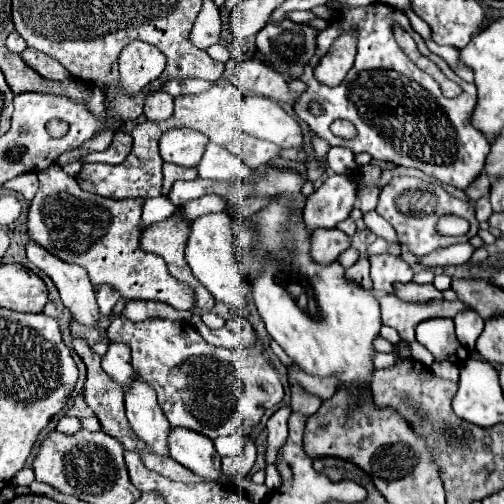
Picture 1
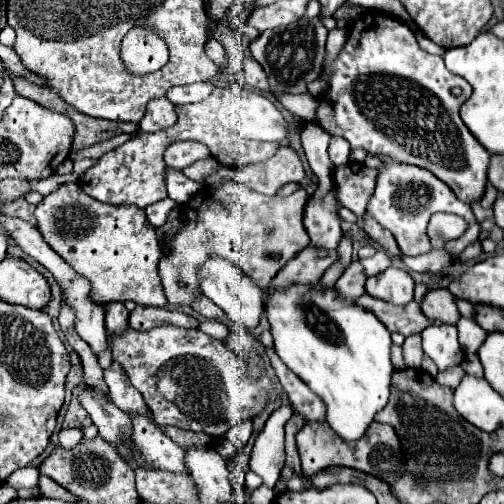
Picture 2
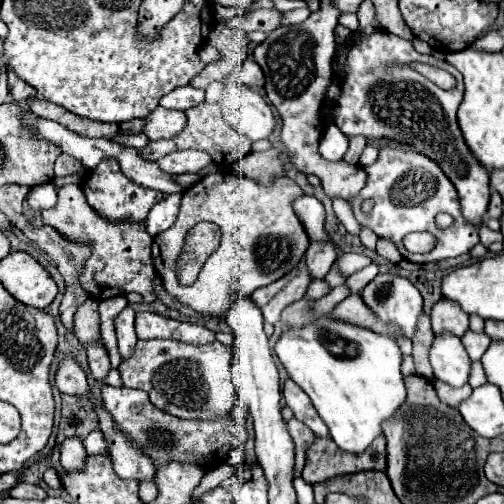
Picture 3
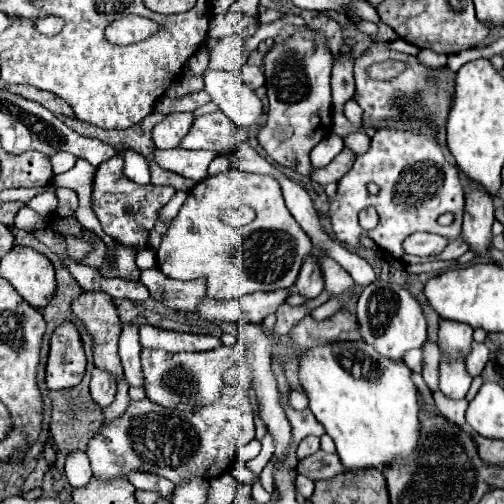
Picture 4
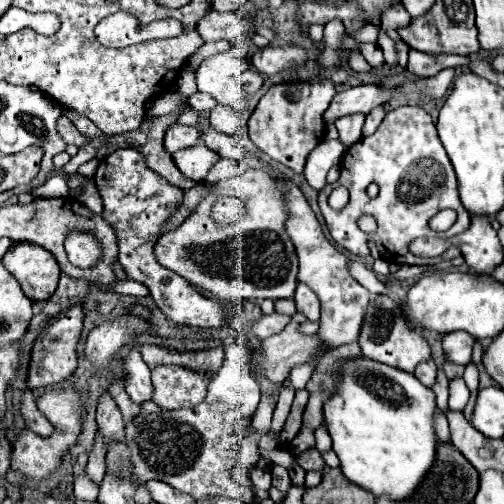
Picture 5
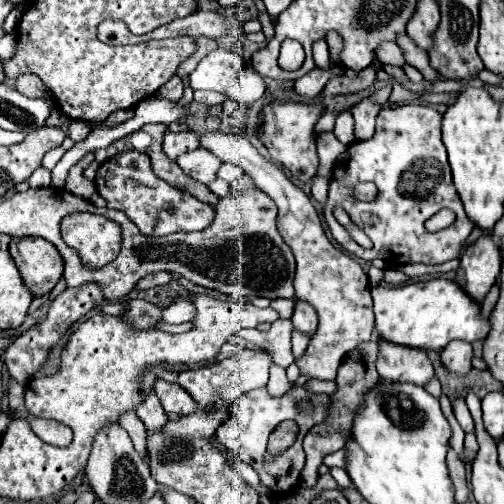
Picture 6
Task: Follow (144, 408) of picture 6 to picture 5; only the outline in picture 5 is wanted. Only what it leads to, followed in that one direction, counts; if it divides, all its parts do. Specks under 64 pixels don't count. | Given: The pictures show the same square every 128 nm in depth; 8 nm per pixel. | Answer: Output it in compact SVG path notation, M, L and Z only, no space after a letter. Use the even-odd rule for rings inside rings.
M132 348L130 356L124 360L126 366L126 392L132 398L132 402L136 402L138 406L142 406L144 402L152 400L152 380L150 380L150 368L146 366L146 362L142 360L138 348Z

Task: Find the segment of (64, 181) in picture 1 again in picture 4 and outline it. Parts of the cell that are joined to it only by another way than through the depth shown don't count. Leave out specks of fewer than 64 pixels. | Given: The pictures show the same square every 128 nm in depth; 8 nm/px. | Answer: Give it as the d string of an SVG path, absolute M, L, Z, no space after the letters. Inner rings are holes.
M58 188L56 196L58 196L56 212L60 212L60 216L72 216L78 208L78 194L70 188ZM116 246L114 250L114 258L116 258L116 266L110 270L108 262L104 262L104 266L100 268L102 276L106 278L128 278L128 280L138 280L140 270L134 264L136 258L136 248L126 248L126 246Z

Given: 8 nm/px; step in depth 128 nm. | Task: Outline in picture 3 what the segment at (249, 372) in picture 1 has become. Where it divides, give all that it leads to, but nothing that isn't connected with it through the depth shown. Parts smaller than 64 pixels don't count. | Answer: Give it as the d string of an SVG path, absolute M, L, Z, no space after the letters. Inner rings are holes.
M140 340L134 356L122 360L118 370L124 386L146 390L156 408L172 408L172 412L182 418L216 418L234 410L236 394L230 364L232 348L218 340L208 346L192 346L176 340Z

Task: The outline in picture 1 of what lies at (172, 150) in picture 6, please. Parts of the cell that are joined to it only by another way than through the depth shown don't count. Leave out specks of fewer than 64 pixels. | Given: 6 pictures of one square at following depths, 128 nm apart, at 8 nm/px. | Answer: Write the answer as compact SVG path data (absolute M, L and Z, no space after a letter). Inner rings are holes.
M152 92L152 94L146 96L144 116L150 122L168 120L172 116L172 106L174 106L174 98L172 96L168 96L166 92Z

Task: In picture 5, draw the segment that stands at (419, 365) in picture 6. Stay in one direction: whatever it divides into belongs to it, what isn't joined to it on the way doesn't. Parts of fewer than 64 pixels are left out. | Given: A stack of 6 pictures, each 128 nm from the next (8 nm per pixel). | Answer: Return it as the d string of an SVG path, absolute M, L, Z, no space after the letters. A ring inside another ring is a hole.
M376 296L376 300L370 300L368 316L364 320L364 332L360 332L358 344L362 348L362 354L368 356L370 360L388 364L392 368L398 368L410 374L414 374L418 364L430 360L428 342L418 332L408 332L408 328L404 328L400 302L392 300L390 296Z

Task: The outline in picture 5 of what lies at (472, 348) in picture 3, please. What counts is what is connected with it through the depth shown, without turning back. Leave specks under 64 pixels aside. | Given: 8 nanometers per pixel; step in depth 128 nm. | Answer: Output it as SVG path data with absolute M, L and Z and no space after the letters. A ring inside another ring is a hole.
M468 364L468 366L466 366L464 382L466 382L466 386L468 386L470 392L476 392L476 390L478 390L478 370L476 370L474 364Z

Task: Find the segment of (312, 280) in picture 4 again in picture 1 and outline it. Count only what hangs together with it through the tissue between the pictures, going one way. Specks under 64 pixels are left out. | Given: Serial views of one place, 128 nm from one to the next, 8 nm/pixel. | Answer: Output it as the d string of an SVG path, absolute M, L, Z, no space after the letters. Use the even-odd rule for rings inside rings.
M330 176L314 194L308 196L308 202L304 208L306 228L310 228L310 230L318 230L318 228L332 230L338 226L338 222L348 218L354 204L356 204L356 184L352 184L352 176Z

